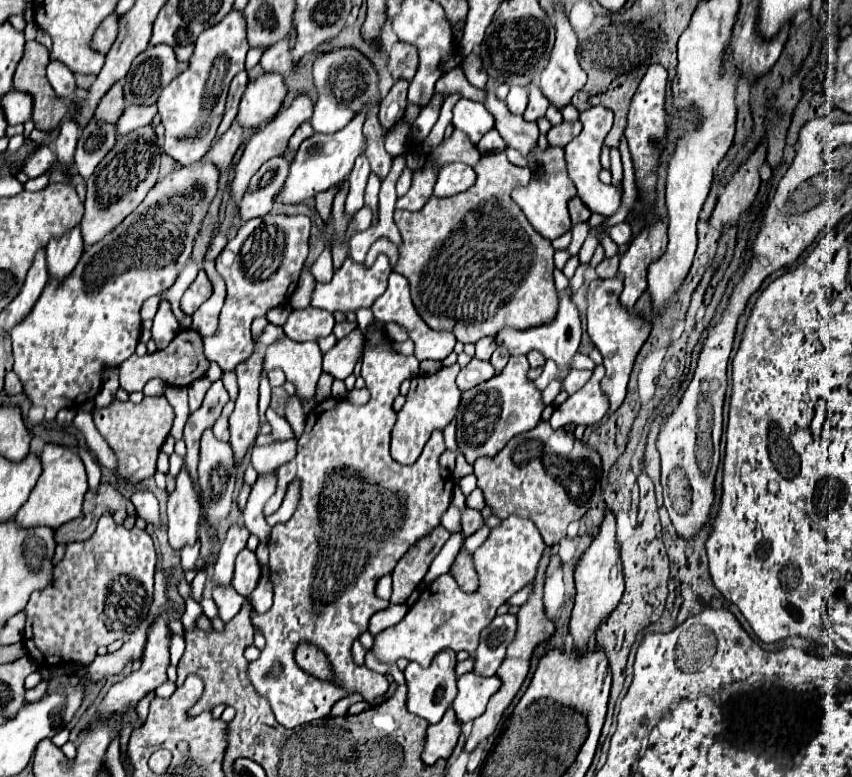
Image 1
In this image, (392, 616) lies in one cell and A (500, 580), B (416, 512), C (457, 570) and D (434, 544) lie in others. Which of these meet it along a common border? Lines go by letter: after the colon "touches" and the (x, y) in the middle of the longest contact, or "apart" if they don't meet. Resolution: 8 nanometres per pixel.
A: touches (393, 625)
B: touches (375, 613)
C: apart
D: touches (397, 604)

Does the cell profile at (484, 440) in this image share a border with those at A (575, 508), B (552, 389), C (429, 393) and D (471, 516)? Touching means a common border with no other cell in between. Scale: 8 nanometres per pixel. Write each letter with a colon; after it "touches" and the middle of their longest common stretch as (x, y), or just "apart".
A: touches (505, 444)
B: touches (541, 398)
C: touches (458, 406)
D: apart

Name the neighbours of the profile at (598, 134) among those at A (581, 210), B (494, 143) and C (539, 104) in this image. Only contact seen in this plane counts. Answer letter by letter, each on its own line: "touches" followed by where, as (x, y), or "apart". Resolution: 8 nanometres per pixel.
A: touches (584, 204)
B: apart
C: apart

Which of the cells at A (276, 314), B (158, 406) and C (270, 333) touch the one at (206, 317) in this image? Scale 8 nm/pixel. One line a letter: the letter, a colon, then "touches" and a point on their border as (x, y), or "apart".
A: apart
B: apart
C: apart

